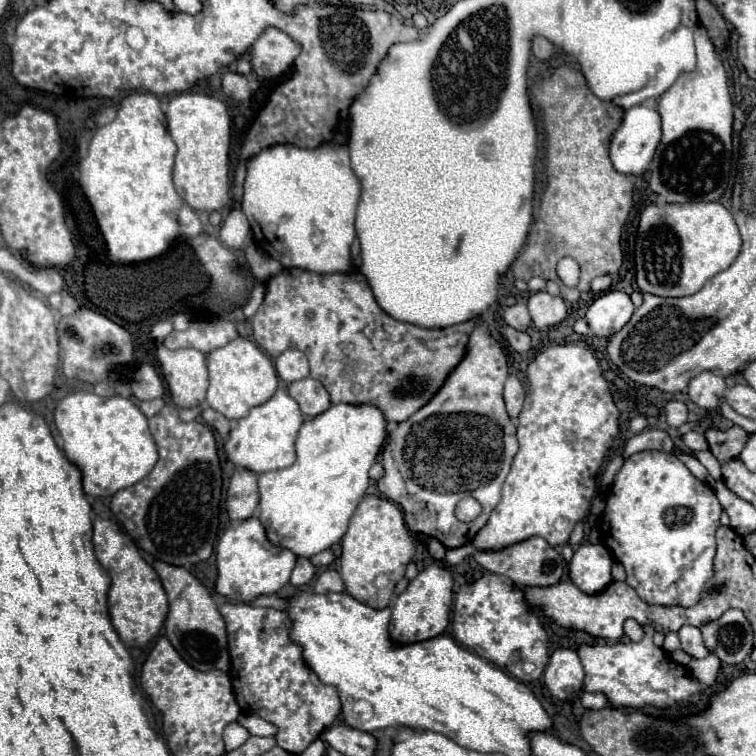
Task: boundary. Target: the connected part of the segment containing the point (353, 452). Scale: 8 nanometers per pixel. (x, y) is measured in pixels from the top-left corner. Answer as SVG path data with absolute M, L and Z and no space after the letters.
M333 404L323 414L305 420L295 440L295 462L289 468L259 474L259 520L267 532L269 542L273 546L291 550L299 558L311 558L337 544L347 532L349 520L359 500L365 496L369 486L369 468L377 460L377 454L385 442L385 432L387 422L381 410L375 406Z

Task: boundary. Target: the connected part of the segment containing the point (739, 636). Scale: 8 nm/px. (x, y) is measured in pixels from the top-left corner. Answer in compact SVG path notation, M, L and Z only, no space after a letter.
M727 610L715 622L701 626L705 646L723 664L739 664L753 648L753 630L741 610Z

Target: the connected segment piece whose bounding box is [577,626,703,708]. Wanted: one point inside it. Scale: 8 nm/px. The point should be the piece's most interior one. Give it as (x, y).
(631, 674)

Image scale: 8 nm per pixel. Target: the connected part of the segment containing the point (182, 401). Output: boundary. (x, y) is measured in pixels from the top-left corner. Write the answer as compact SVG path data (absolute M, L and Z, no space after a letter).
M157 346L157 360L175 406L195 408L205 402L207 364L203 352L195 348L167 350Z

